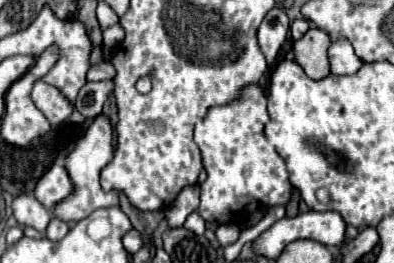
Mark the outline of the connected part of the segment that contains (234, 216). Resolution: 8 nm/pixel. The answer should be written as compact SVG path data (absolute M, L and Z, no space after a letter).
M249 85L249 87L243 87L241 89L241 97L231 101L231 103L225 103L225 105L217 105L217 107L209 107L205 117L201 119L201 123L197 123L195 127L195 143L199 145L201 149L201 157L203 157L203 167L207 171L207 179L205 183L201 183L201 205L199 205L199 215L209 221L209 223L215 223L215 225L223 225L223 223L245 223L245 219L257 211L259 207L273 207L273 205L285 205L291 197L291 183L289 183L289 171L285 167L285 161L281 159L281 155L275 151L275 147L271 143L267 143L267 137L263 135L263 129L269 121L269 113L267 113L267 97L265 97L265 89L261 85Z

